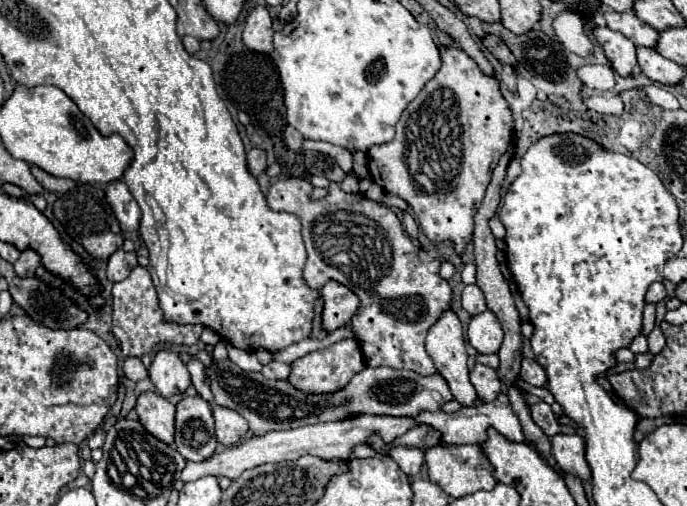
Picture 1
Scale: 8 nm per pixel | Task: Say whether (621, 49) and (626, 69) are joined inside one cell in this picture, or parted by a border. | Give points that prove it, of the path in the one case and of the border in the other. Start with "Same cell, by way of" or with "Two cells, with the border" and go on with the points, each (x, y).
Same cell, by way of (624, 58)

